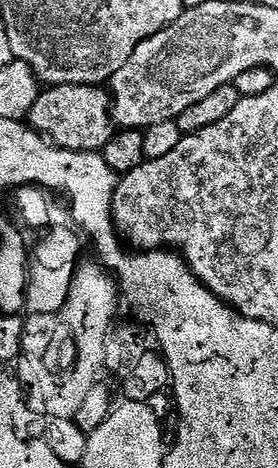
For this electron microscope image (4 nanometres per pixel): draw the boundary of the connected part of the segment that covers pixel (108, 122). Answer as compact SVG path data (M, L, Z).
M53 84L44 87L32 106L29 124L57 148L102 153L113 135L111 93L98 84Z

